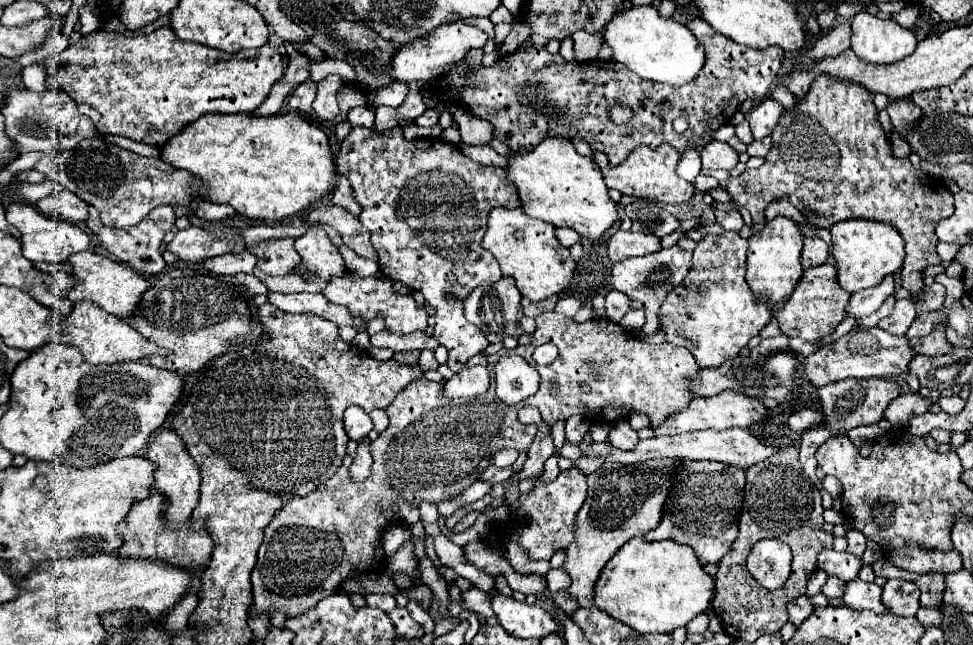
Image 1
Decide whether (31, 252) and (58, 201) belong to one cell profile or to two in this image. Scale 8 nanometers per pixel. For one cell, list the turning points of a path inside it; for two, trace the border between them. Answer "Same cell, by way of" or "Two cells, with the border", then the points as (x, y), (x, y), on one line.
Two cells, with the border (35, 206), (36, 209), (38, 209), (38, 211), (41, 211), (43, 214), (49, 215), (50, 217), (55, 217), (67, 222), (78, 223), (81, 225)

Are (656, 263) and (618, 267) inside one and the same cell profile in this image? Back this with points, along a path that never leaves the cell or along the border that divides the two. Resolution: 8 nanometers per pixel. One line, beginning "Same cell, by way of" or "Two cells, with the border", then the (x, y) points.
Same cell, by way of (622, 269)

